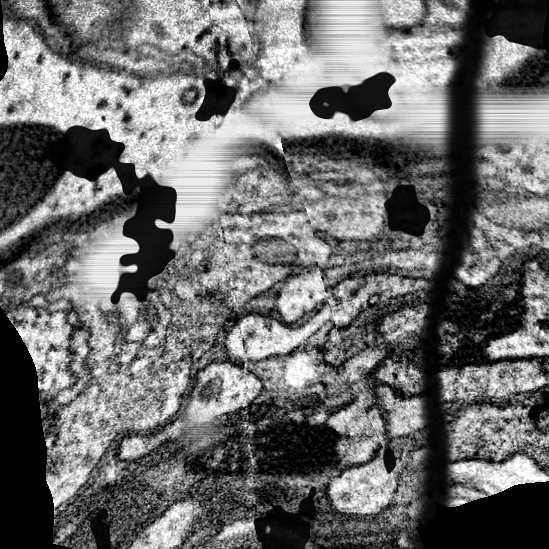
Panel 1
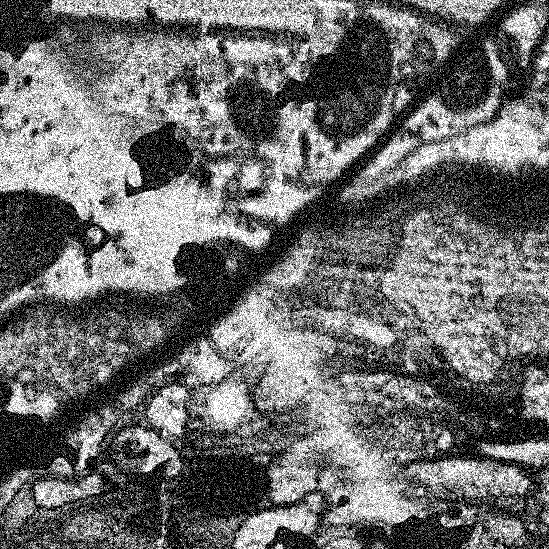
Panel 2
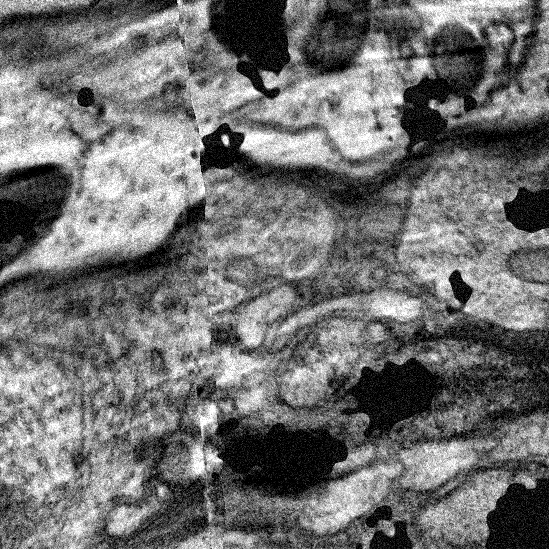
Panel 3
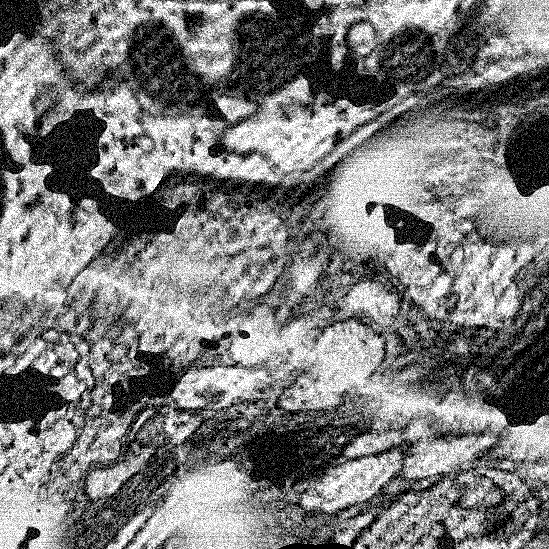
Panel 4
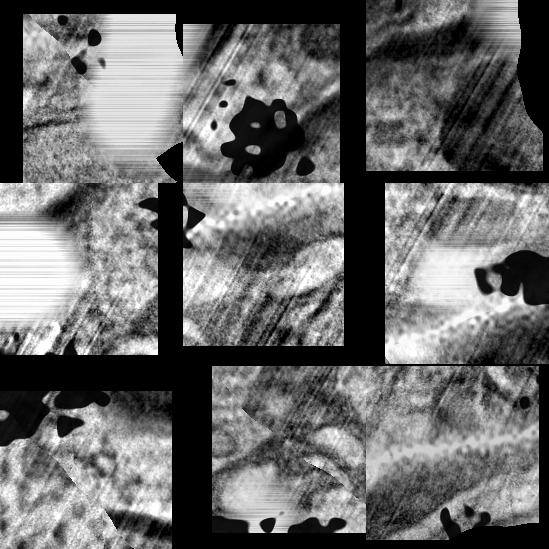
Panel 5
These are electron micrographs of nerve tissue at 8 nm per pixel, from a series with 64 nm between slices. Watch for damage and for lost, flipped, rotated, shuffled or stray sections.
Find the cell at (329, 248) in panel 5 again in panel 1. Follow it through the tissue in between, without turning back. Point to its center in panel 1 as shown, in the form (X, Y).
(365, 491)

